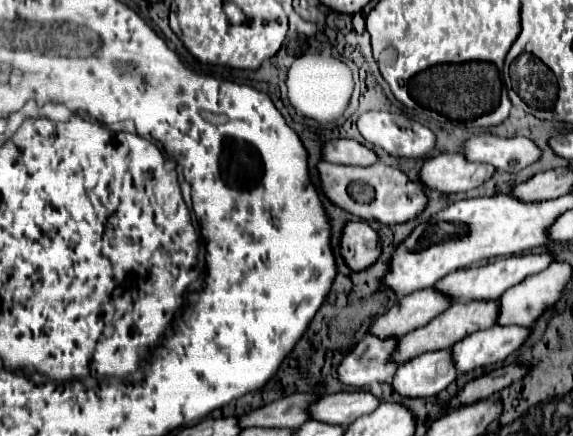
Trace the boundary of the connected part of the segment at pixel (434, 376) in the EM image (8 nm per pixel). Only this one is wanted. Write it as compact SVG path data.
M450 349L422 353L414 361L402 365L392 381L392 387L406 397L430 397L446 389L458 371L450 361Z

